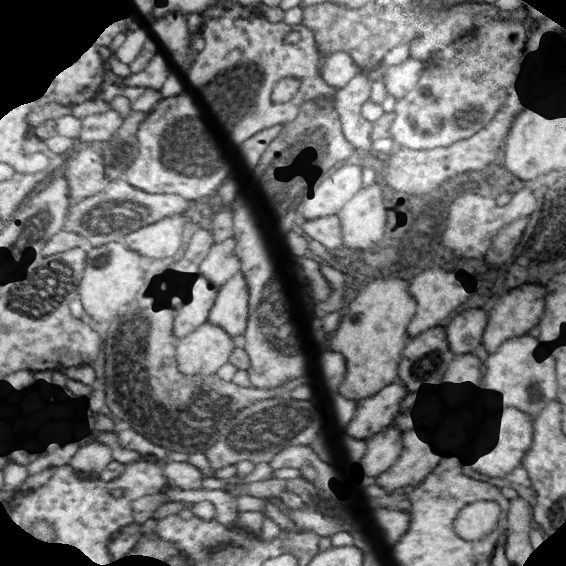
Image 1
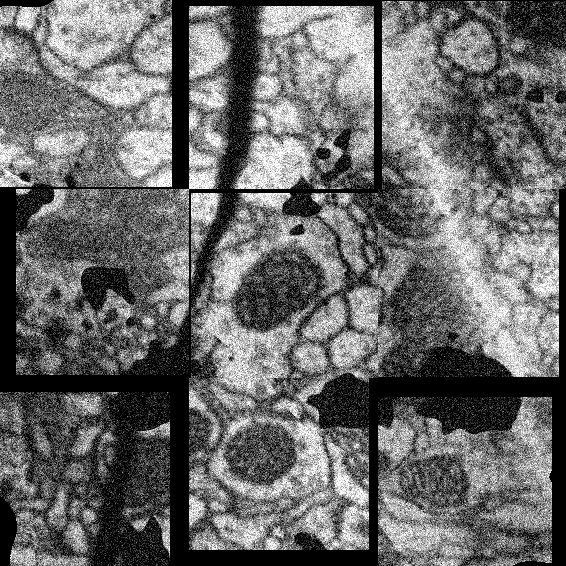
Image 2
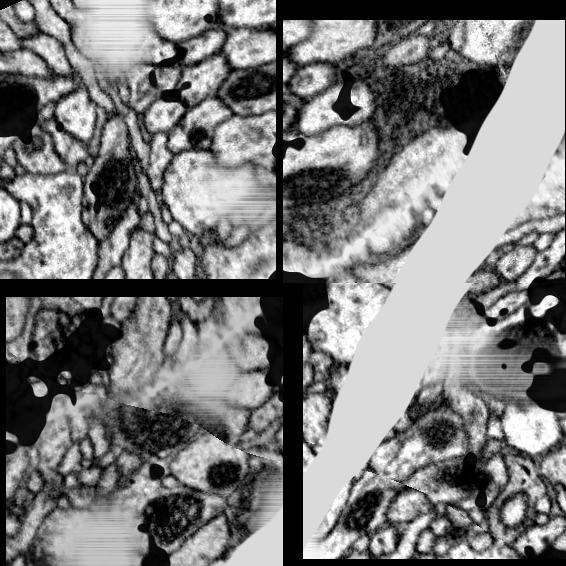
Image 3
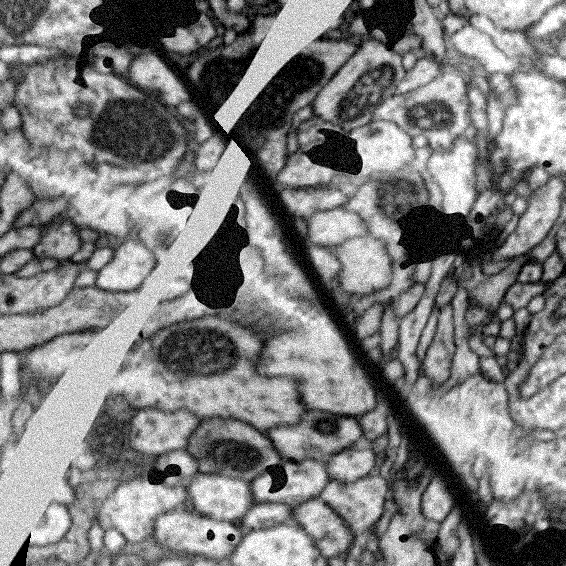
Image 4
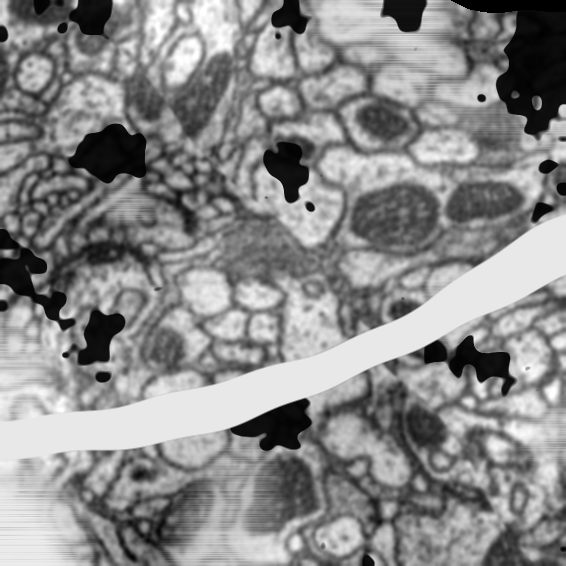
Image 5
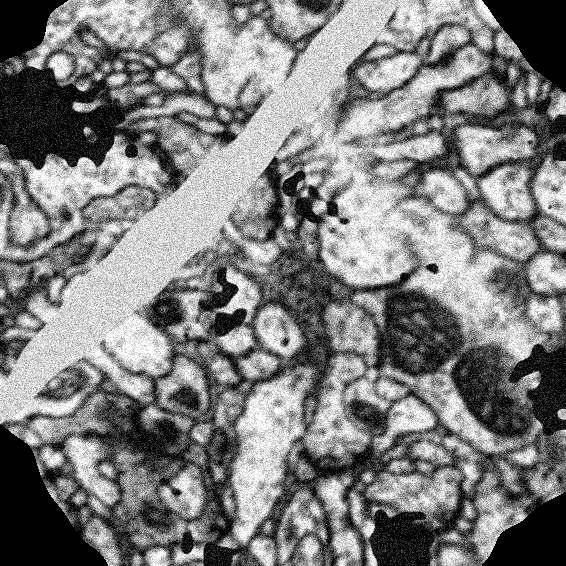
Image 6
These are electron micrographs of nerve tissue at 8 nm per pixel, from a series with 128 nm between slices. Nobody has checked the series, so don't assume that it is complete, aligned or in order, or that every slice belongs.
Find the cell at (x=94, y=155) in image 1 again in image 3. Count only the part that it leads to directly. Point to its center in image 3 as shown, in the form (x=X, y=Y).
(x=407, y=505)

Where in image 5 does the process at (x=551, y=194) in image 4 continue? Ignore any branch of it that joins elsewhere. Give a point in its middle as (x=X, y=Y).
(x=18, y=314)

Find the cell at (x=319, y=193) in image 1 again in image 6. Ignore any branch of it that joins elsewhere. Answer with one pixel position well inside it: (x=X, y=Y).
(x=408, y=415)

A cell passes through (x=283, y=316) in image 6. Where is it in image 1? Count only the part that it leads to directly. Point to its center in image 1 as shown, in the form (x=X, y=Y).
(x=228, y=311)

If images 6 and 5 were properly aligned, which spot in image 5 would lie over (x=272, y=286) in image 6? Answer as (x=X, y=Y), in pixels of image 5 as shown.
(x=241, y=266)

